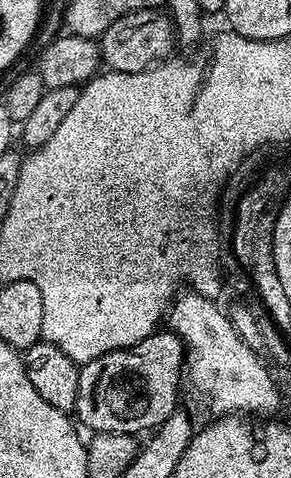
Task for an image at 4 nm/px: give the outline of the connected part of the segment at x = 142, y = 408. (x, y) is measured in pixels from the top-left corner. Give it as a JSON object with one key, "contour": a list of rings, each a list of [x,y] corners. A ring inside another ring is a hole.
{"contour":[[[171,331],[154,332],[146,339],[142,339],[142,343],[132,345],[128,349],[115,349],[80,366],[75,420],[85,430],[92,429],[93,434],[139,435],[138,433],[147,434],[149,431],[155,431],[163,421],[170,419],[172,412],[177,409],[179,401],[176,400],[180,397],[180,381],[182,385],[185,377],[184,345],[180,341],[180,336]]]}

